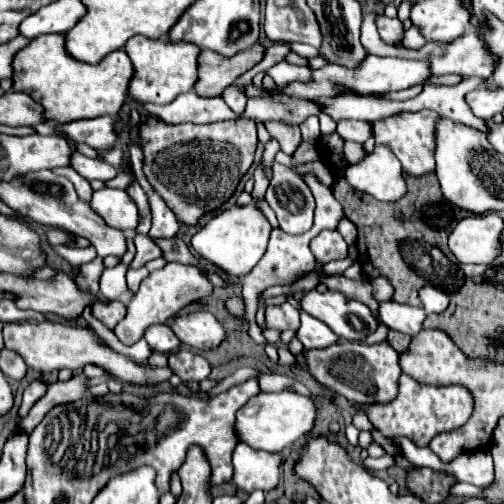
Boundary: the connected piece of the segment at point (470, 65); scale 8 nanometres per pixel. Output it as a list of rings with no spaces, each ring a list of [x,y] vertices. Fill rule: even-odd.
[[[466,33],[456,39],[444,55],[438,51],[430,59],[434,75],[458,73],[462,77],[490,77],[498,57],[492,51],[486,51],[486,43],[476,33]]]

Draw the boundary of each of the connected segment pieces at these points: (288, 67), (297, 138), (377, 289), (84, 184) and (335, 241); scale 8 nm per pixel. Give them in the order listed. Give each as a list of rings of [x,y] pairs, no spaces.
[[[280,61],[276,63],[274,67],[270,67],[266,71],[274,83],[278,87],[284,87],[286,83],[292,83],[292,81],[308,81],[310,79],[310,67],[300,67],[300,65],[292,65],[288,61]]]
[[[266,121],[264,126],[271,137],[280,143],[280,149],[288,155],[292,155],[302,141],[301,132],[298,126],[289,126],[281,121]]]
[[[376,277],[376,279],[372,281],[372,287],[374,287],[374,297],[376,297],[380,303],[392,300],[394,289],[386,277]]]
[[[72,167],[56,169],[56,175],[64,175],[64,177],[68,177],[68,179],[74,183],[74,187],[76,187],[78,197],[84,199],[84,201],[90,201],[90,197],[92,197],[92,187],[90,187],[90,183],[88,183],[84,177],[80,177]]]
[[[322,231],[310,241],[310,251],[316,257],[318,265],[326,265],[334,259],[344,259],[348,255],[348,245],[338,231]]]

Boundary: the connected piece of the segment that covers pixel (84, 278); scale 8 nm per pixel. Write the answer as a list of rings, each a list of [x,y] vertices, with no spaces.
[[[97,256],[79,267],[80,273],[75,282],[82,290],[96,293],[99,291],[99,280],[104,268],[103,258]]]

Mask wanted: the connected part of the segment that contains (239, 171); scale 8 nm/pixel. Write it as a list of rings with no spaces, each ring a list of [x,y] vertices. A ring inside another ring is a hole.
[[[148,117],[140,123],[138,137],[140,137],[142,153],[144,153],[142,171],[148,179],[148,183],[164,199],[164,203],[172,209],[172,213],[178,217],[178,221],[182,221],[186,227],[194,227],[204,213],[216,211],[232,197],[232,193],[238,187],[238,181],[252,165],[254,151],[258,145],[256,123],[250,119],[236,119],[236,121],[230,119],[230,121],[208,123],[208,125],[194,125],[194,123],[170,125],[162,119]]]

